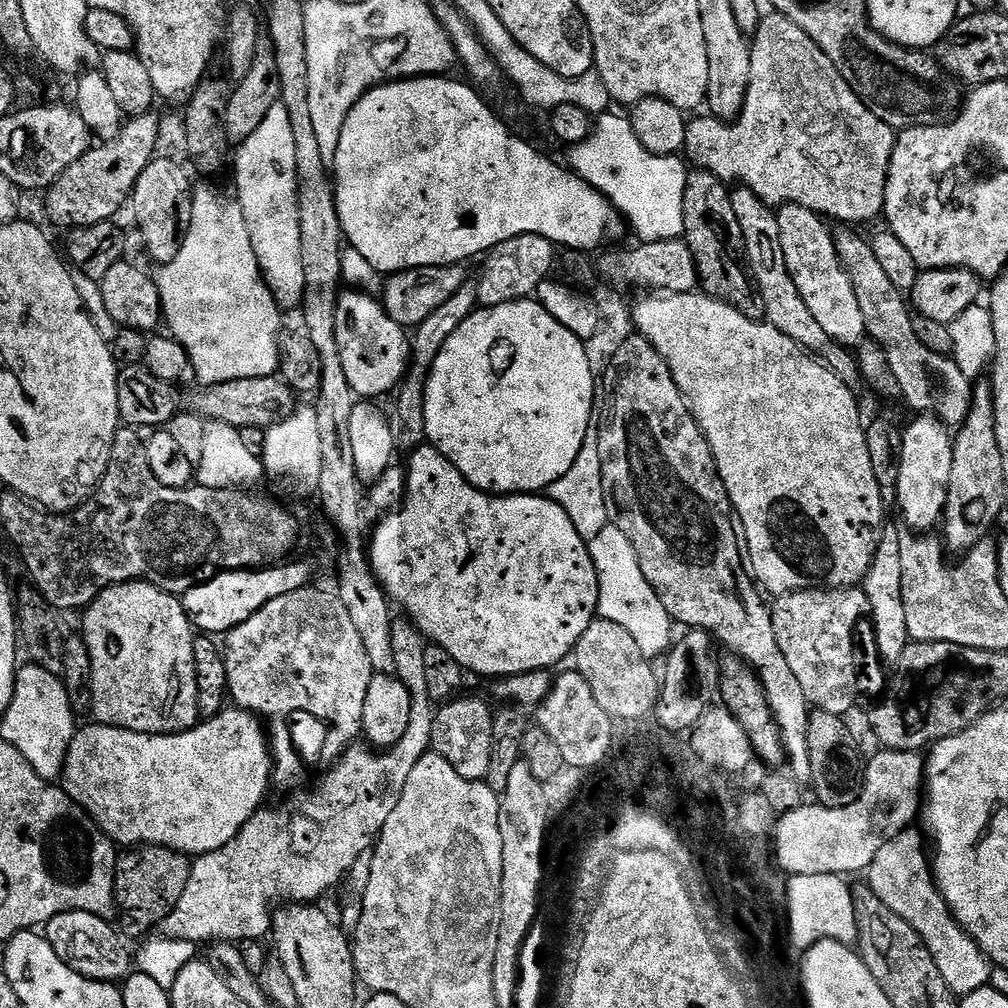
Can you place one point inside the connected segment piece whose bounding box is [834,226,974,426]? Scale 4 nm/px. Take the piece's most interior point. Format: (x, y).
(931, 383)

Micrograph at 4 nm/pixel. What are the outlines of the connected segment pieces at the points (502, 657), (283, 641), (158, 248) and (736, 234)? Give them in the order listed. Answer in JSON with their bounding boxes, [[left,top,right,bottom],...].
[[370,442,600,678],[222,586,374,781],[131,159,194,266],[682,168,764,320]]

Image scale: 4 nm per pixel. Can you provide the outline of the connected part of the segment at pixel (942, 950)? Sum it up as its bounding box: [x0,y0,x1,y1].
[866,830,994,998]

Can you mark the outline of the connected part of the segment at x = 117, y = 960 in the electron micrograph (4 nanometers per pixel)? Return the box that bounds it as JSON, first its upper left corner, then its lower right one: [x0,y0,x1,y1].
[46,912,134,982]

